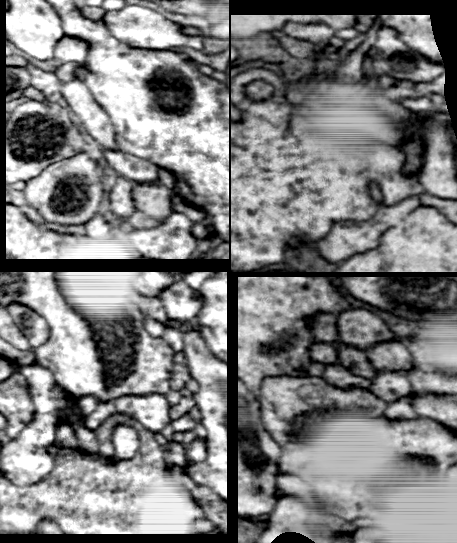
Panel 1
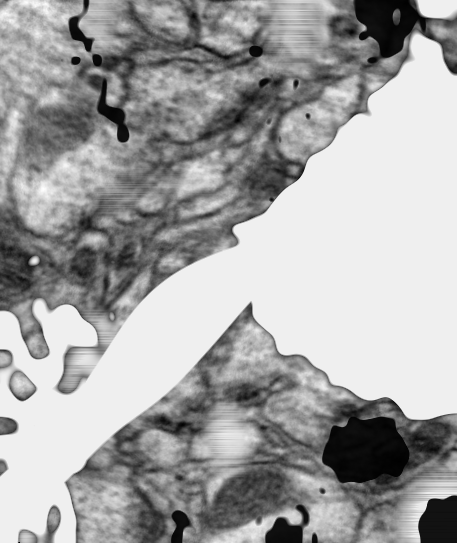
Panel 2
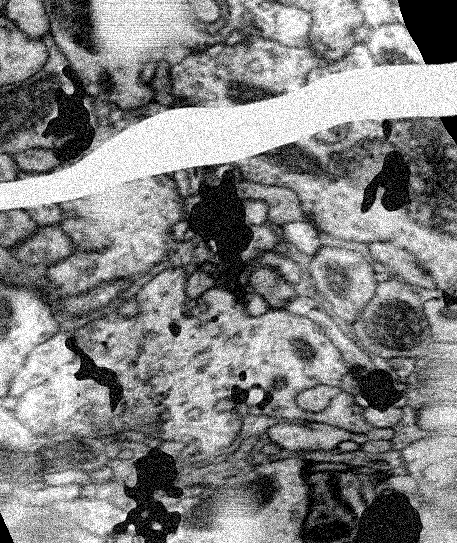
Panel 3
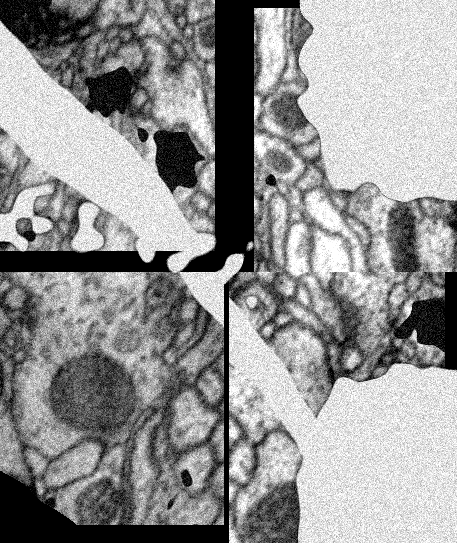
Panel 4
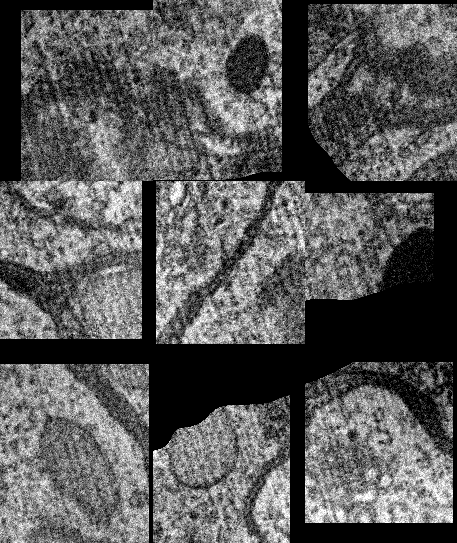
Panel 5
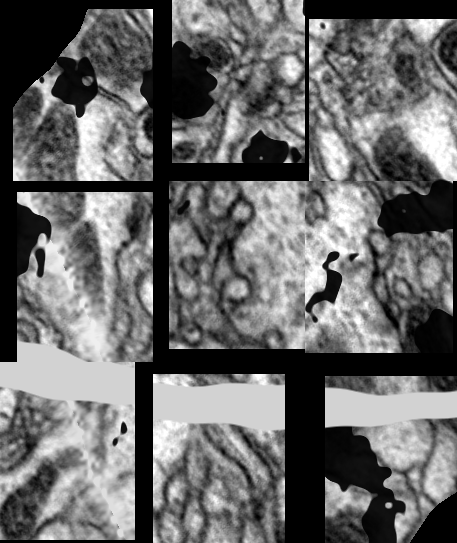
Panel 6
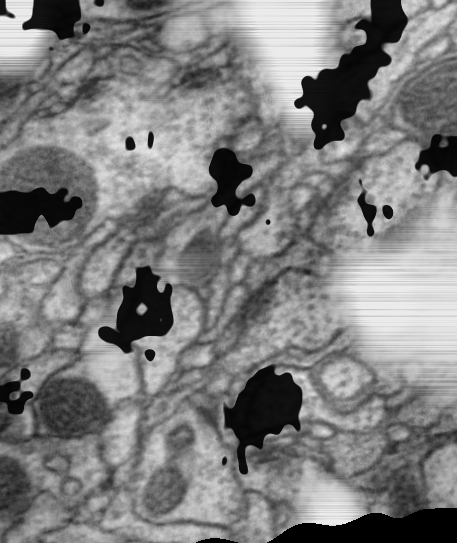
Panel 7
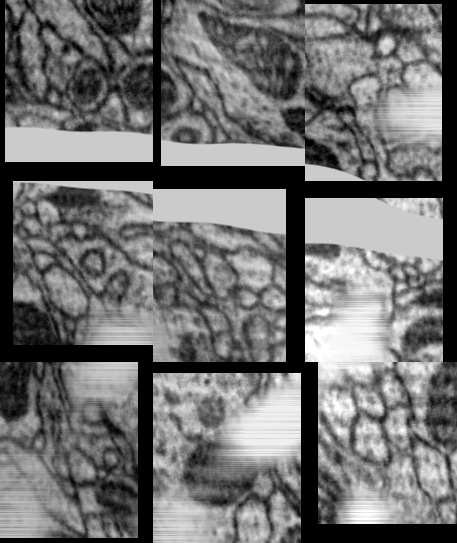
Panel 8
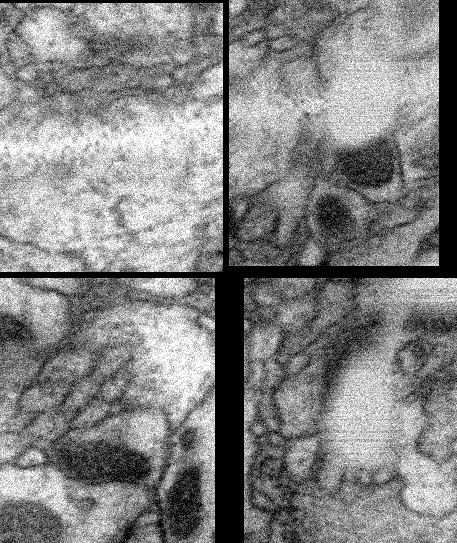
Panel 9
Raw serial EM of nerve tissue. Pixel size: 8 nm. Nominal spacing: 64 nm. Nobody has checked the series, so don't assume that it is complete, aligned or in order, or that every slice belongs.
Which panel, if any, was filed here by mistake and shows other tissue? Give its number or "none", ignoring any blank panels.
5

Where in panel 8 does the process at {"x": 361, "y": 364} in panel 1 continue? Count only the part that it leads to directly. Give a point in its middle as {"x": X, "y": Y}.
{"x": 369, "y": 399}

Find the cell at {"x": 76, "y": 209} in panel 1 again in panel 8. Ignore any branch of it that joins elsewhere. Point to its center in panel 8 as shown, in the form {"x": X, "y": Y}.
{"x": 191, "y": 133}

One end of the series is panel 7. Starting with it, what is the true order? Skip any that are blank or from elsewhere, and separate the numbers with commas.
7, 2, 4, 8, 6, 3, 9, 1

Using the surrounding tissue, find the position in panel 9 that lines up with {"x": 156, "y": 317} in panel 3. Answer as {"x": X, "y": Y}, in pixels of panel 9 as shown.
{"x": 160, "y": 258}

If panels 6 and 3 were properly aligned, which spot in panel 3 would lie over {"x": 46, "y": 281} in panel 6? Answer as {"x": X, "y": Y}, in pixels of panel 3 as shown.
{"x": 258, "y": 67}

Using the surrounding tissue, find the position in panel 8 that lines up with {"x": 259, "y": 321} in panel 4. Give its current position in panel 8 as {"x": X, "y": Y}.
{"x": 270, "y": 337}

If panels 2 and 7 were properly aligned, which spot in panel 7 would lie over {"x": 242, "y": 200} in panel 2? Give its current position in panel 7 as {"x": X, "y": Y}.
{"x": 211, "y": 232}

